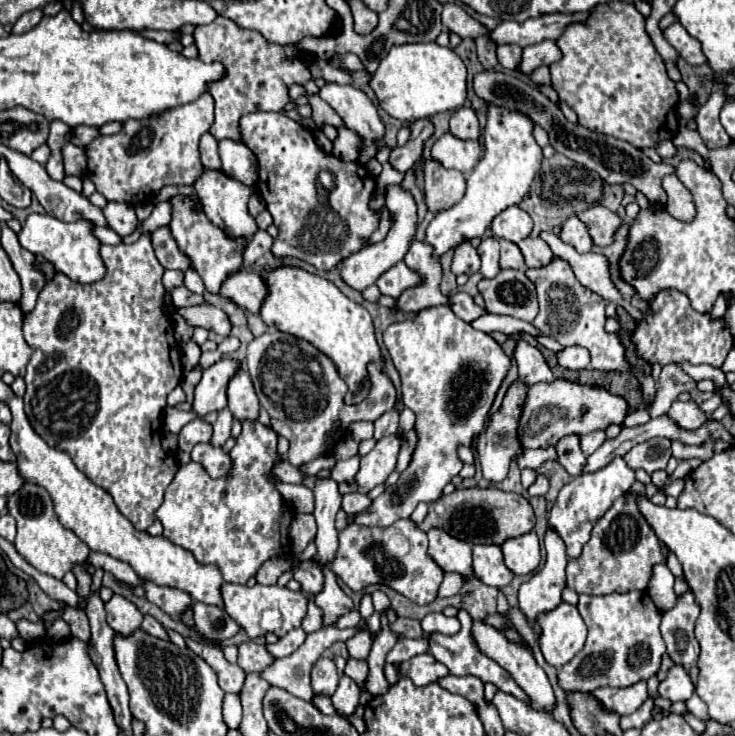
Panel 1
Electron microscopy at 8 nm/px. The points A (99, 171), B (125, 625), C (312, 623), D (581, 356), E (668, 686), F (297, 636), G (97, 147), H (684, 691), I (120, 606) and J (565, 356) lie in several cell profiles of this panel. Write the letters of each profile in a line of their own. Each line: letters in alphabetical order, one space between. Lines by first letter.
A G
B I
C
D J
E H
F

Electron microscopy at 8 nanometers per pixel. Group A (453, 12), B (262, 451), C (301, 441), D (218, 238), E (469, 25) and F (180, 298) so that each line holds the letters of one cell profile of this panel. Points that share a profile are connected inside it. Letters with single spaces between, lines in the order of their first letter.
A E
B
C
D
F

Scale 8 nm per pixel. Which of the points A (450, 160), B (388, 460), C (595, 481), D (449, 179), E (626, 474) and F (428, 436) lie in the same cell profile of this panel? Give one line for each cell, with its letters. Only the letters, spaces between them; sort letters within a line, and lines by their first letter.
A
B
C E
D
F

